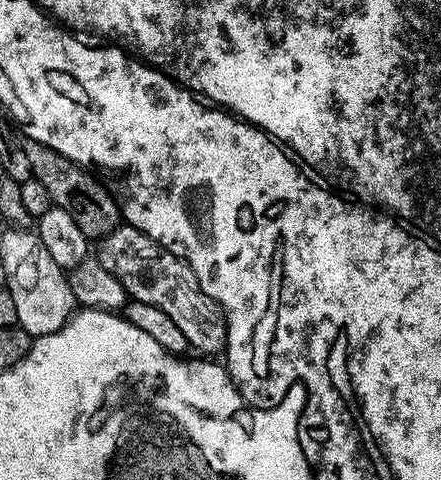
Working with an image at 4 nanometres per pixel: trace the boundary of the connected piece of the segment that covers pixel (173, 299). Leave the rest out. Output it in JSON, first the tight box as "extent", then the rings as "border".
{"extent":[94,223,228,358],"border":[[[121,223],[119,228],[103,236],[95,245],[94,259],[103,269],[110,270],[122,282],[132,300],[156,306],[182,330],[188,348],[197,348],[204,358],[216,358],[226,349],[228,323],[224,311],[200,288],[194,270],[184,261],[170,254],[162,245],[139,232],[131,224]]]}

